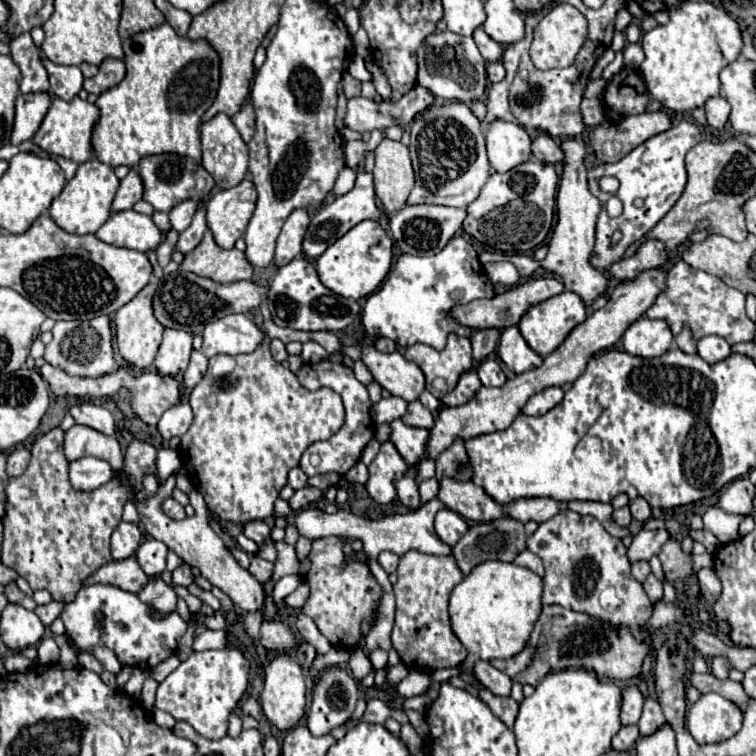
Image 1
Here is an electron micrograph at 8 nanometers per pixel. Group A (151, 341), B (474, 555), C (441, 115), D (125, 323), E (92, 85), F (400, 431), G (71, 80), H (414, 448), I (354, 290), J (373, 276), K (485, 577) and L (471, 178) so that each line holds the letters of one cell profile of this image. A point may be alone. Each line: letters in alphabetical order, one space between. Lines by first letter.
A D
B
C L
E
F H
G
I J
K

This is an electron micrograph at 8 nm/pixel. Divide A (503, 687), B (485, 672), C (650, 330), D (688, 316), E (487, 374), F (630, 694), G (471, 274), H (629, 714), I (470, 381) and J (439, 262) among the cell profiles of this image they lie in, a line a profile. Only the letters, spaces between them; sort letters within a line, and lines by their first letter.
A B
C
D
E
F H
G J
I

